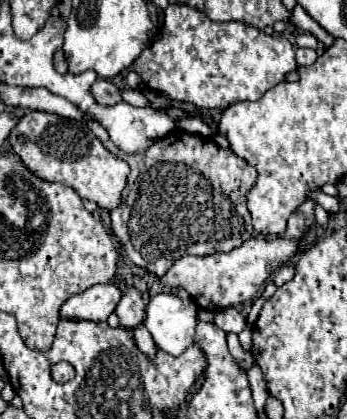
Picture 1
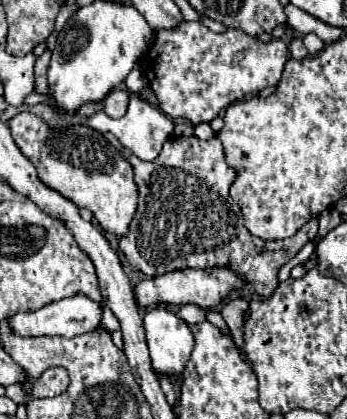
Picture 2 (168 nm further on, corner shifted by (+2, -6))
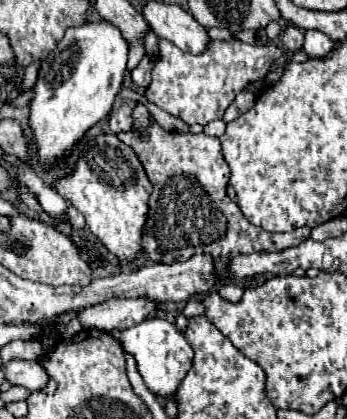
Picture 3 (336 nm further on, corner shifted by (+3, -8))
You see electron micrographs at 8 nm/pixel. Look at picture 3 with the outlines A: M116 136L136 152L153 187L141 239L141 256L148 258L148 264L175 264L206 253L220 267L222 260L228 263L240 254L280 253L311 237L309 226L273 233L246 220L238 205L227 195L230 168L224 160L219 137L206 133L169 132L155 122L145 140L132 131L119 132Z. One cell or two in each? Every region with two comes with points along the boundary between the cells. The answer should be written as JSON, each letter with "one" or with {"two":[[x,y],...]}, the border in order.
{"A":"one"}

